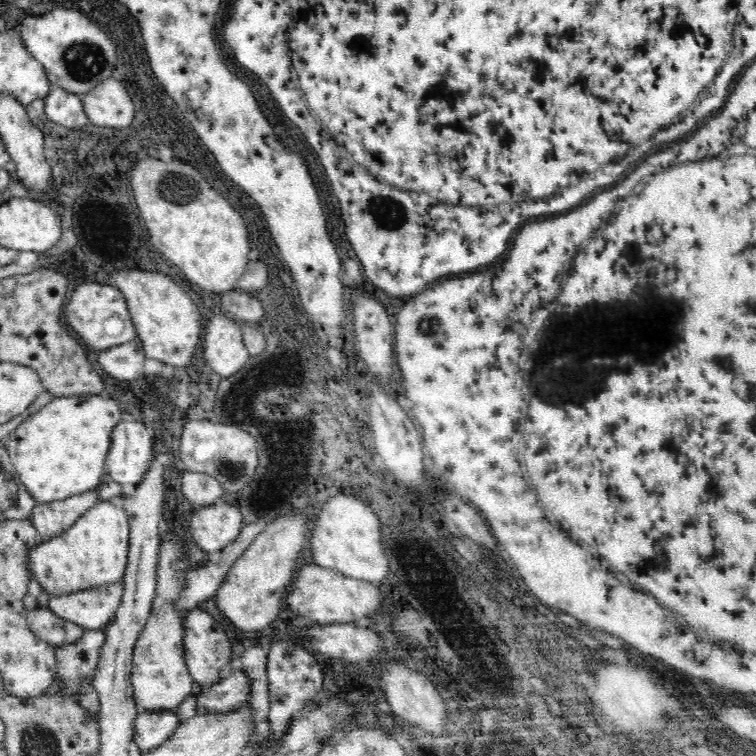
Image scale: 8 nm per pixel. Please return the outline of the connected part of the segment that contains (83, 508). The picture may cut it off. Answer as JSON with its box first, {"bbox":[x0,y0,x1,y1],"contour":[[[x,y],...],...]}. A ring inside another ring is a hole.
{"bbox":[32,490,97,541],"contour":[[[97,490],[72,496],[65,500],[56,500],[46,504],[37,504],[32,512],[32,524],[36,527],[39,541],[62,534],[68,530],[80,516],[97,503]]]}

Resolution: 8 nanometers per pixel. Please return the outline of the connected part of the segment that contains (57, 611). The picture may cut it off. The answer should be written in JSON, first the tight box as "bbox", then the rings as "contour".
{"bbox":[47,581,123,630],"contour":[[[122,581],[96,588],[50,596],[47,608],[61,619],[85,630],[104,628],[116,614],[123,597]]]}

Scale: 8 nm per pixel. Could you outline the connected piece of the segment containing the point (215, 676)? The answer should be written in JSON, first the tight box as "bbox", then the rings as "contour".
{"bbox":[184,608,232,688],"contour":[[[198,608],[185,611],[184,614],[184,658],[192,678],[198,688],[213,685],[220,680],[220,670],[226,666],[232,656],[232,642],[228,638],[222,623],[216,621],[209,613]]]}

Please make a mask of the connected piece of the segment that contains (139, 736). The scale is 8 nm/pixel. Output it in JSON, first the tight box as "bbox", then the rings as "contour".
{"bbox":[134,709,180,754],"contour":[[[168,709],[138,711],[134,722],[134,741],[142,754],[147,753],[168,740],[180,723],[178,714]]]}

